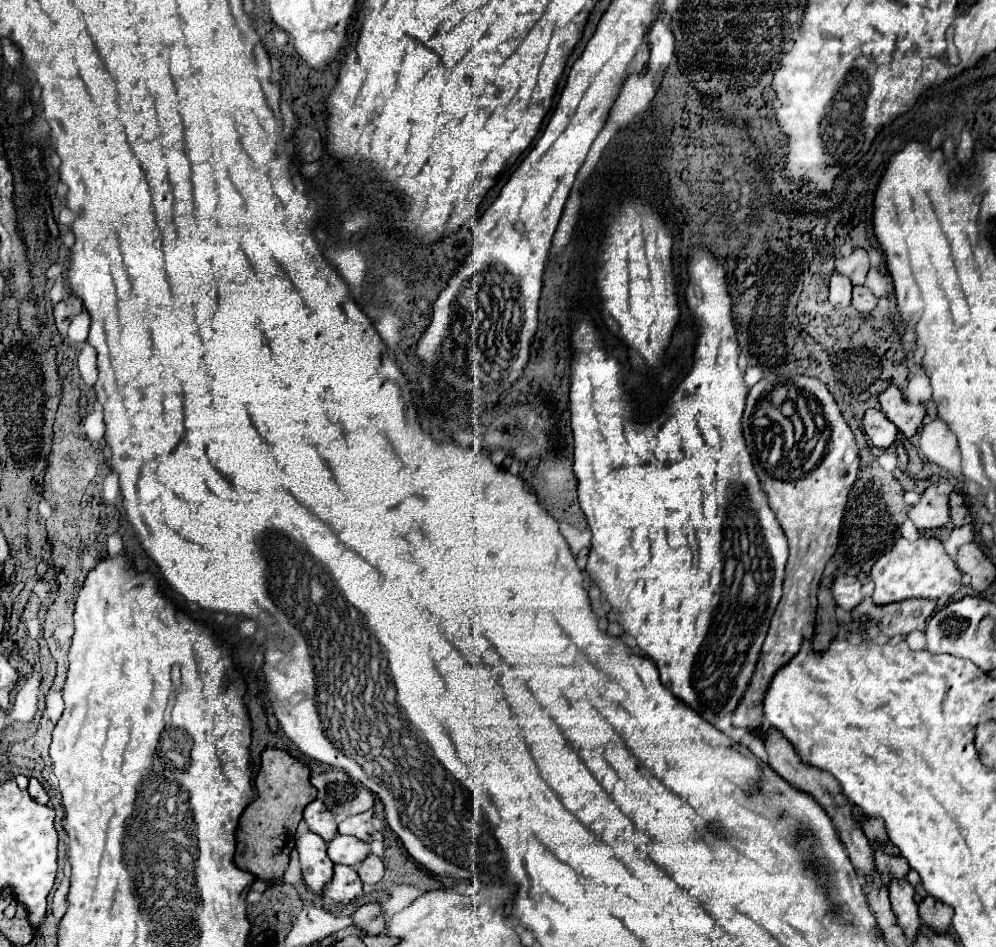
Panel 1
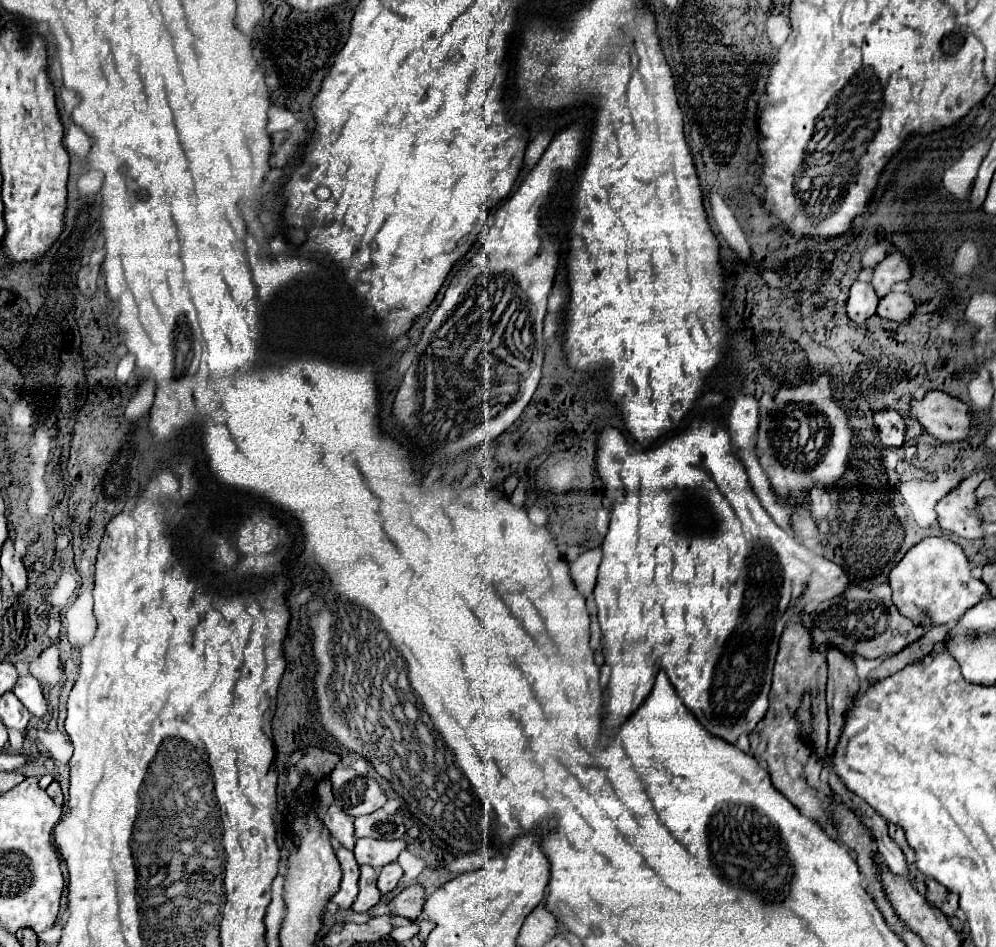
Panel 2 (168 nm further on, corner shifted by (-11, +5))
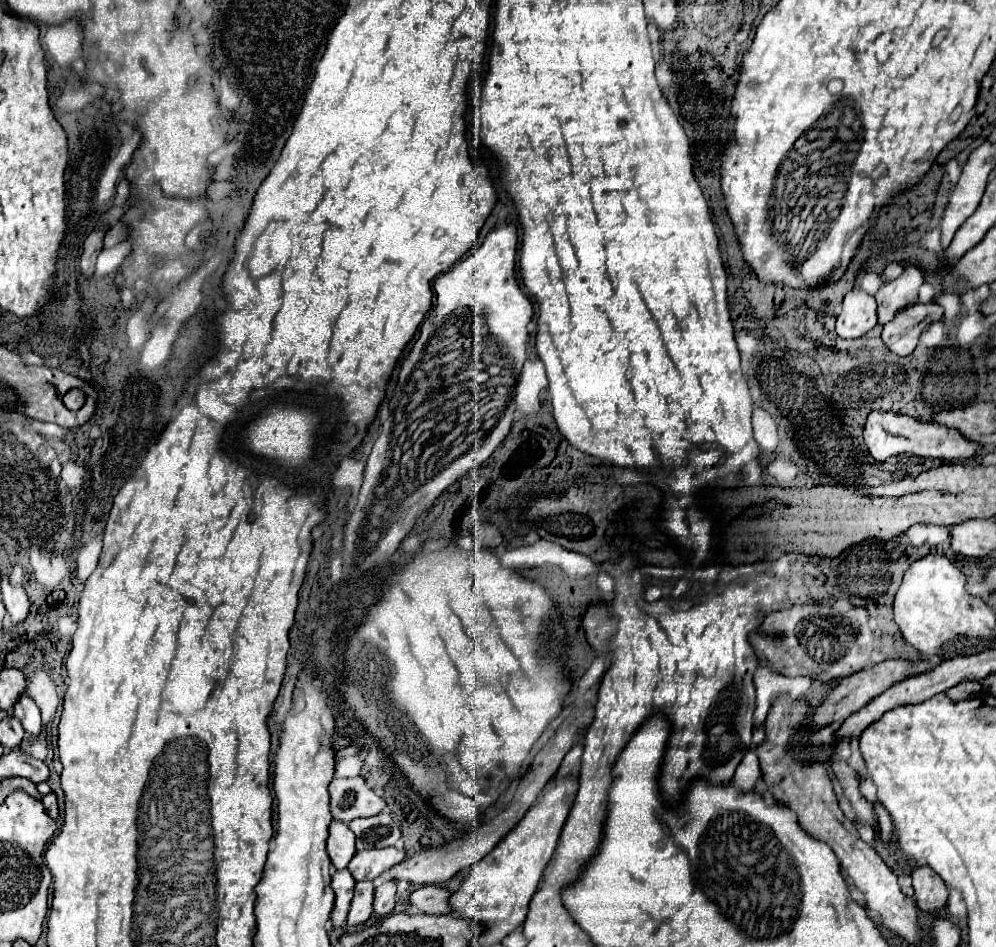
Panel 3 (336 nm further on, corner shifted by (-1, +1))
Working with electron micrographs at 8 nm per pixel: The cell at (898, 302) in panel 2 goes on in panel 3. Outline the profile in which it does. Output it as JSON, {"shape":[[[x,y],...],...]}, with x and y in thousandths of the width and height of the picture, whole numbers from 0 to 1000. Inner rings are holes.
{"shape":[[[915,321],[905,325],[899,336],[887,342],[887,361],[897,372],[917,372],[929,342],[945,338],[943,321]]]}

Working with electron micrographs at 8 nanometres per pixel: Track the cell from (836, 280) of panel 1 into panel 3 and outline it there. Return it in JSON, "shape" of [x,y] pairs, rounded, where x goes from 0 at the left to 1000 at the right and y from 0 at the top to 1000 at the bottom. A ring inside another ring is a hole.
{"shape":[[[856,304],[846,315],[846,327],[840,334],[840,353],[844,357],[862,357],[881,342],[879,315]]]}

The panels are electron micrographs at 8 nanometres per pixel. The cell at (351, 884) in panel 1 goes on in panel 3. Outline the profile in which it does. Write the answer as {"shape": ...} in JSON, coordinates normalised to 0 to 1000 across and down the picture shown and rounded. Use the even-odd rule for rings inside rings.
{"shape":[[[362,929],[356,933],[356,946],[352,950],[352,959],[350,959],[350,967],[348,967],[350,978],[366,976],[372,969],[374,942],[377,942],[377,936],[370,929]]]}

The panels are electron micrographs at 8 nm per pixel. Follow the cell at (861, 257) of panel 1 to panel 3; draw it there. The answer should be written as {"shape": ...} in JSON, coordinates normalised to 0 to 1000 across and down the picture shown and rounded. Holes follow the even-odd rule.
{"shape":[[[911,279],[907,289],[899,296],[893,296],[889,298],[881,310],[879,310],[879,317],[881,317],[881,334],[883,334],[883,342],[889,342],[893,340],[899,329],[903,325],[909,325],[911,321],[917,321],[921,317],[921,308],[923,308],[923,302],[927,300],[929,294],[925,294],[925,285],[917,279]]]}

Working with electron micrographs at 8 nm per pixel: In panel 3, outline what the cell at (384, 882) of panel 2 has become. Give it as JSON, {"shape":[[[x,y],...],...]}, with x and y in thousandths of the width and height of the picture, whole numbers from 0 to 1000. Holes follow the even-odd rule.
{"shape":[[[387,929],[377,938],[377,952],[374,961],[379,967],[389,967],[397,959],[397,940],[399,940],[399,929]]]}

